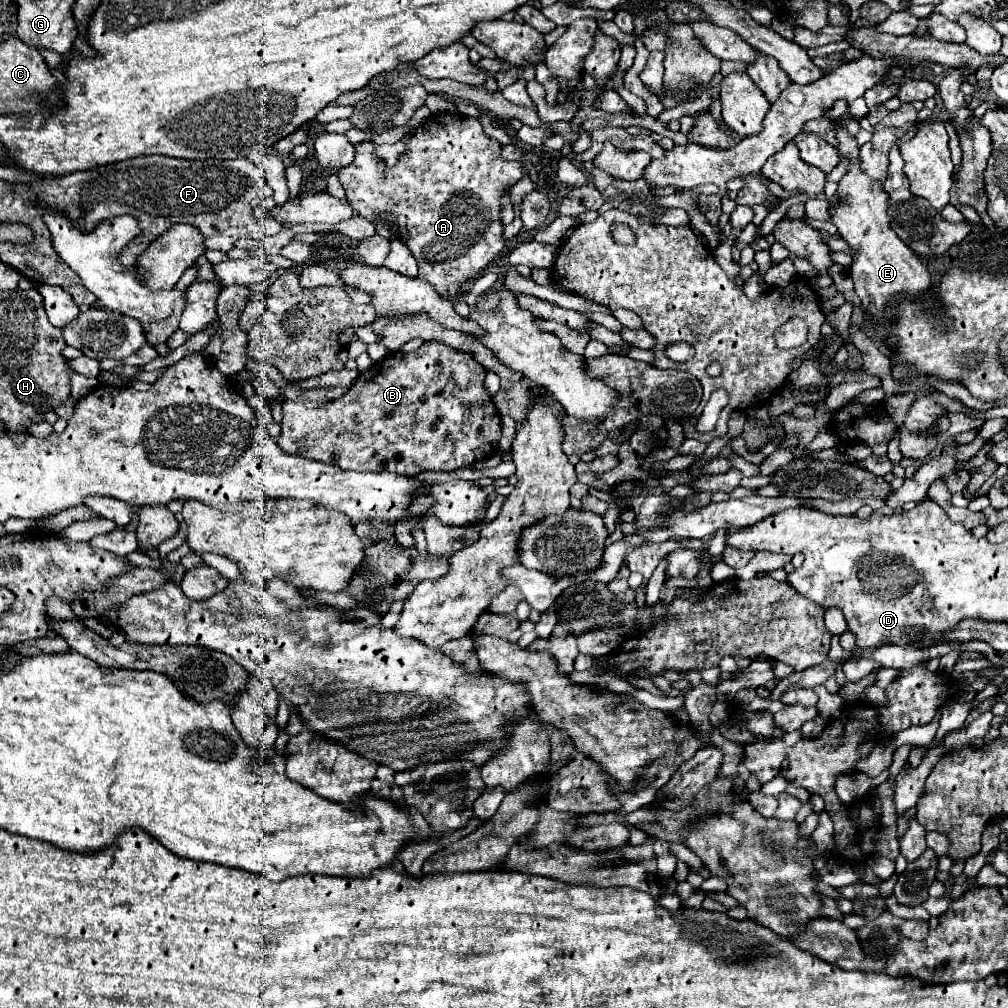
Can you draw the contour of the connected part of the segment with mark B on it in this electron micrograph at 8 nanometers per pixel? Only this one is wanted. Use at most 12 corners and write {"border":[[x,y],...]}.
{"border":[[424,342],[328,402],[282,402],[286,454],[356,472],[472,468],[486,368]]}

